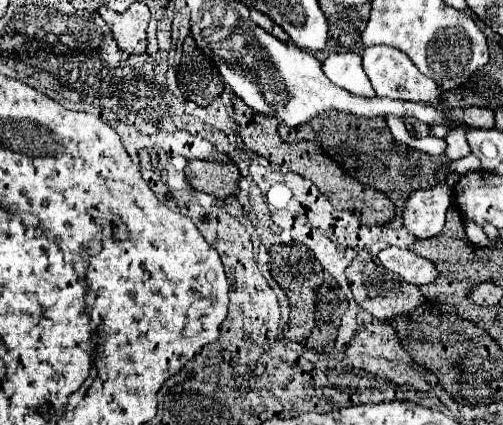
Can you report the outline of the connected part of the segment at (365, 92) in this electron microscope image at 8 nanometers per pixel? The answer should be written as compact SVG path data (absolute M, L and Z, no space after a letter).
M351 50L329 54L323 60L321 68L335 86L339 86L355 96L367 96L367 98L375 96L371 82L361 66L361 54L351 52Z

